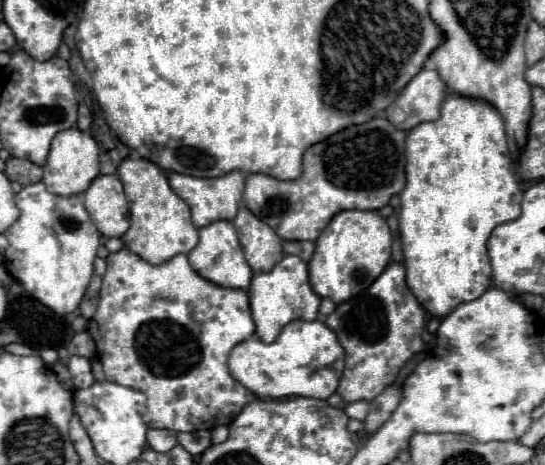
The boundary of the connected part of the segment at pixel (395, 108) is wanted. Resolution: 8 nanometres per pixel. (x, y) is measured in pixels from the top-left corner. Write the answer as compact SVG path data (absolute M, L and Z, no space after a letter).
M420 70L398 94L398 98L386 108L386 118L400 130L410 130L412 126L418 126L420 122L430 122L432 118L440 116L440 98L446 94L446 86L442 78L436 74L436 70Z

